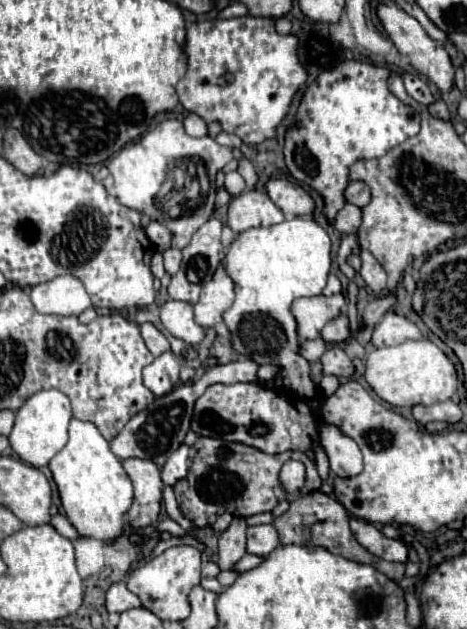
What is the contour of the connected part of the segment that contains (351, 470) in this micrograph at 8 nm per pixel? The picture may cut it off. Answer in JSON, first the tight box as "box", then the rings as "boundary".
{"box":[320,423,362,479],"boundary":[[[326,423],[322,425],[320,437],[322,437],[322,447],[330,459],[330,469],[336,477],[348,479],[362,471],[362,453],[358,445],[350,441],[350,437],[342,437],[342,433],[334,429],[334,425]]]}

